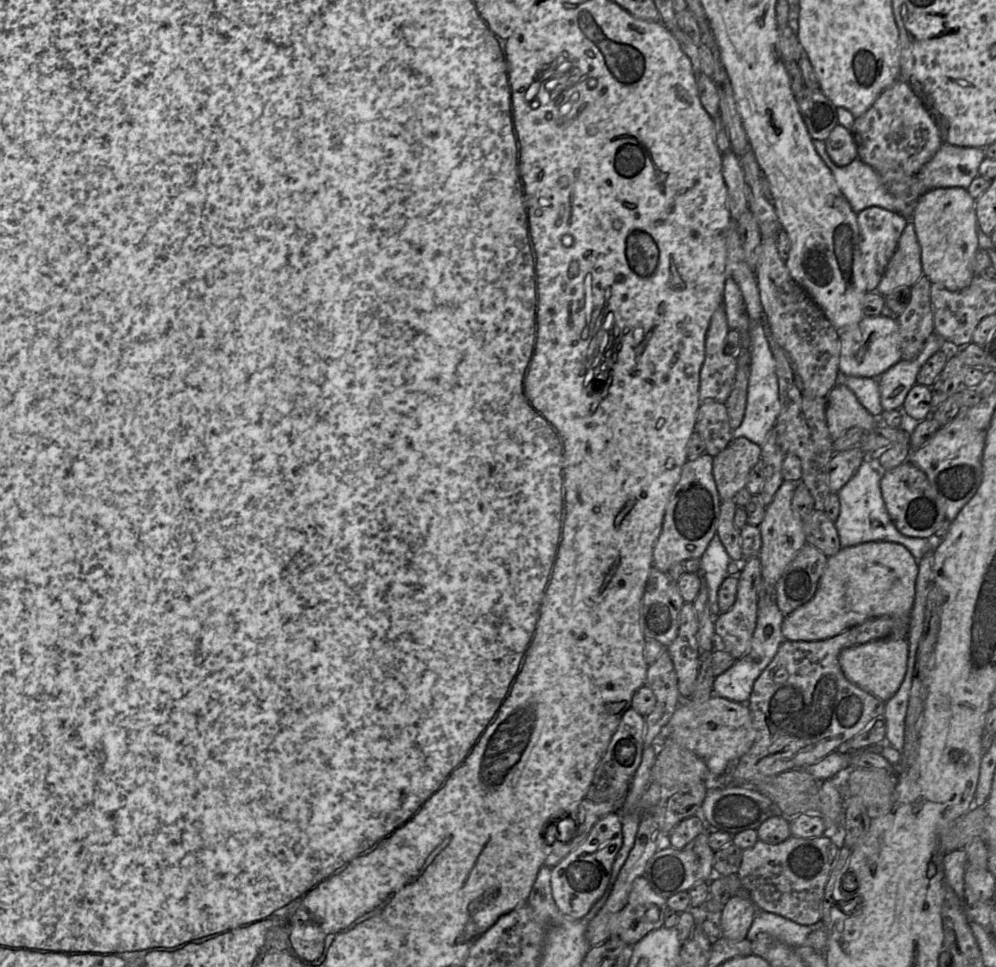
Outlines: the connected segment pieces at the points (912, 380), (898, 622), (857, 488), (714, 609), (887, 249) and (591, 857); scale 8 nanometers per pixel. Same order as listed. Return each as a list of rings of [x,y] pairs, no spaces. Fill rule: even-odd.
[[[936,332],[927,339],[921,353],[912,361],[899,360],[877,379],[883,411],[899,410],[909,390],[917,383],[917,375],[923,364],[938,350],[945,340]]]
[[[880,616],[854,625],[825,640],[792,641],[785,639],[771,663],[766,666],[764,672],[754,683],[747,704],[752,715],[755,739],[751,748],[738,760],[731,774],[730,785],[747,785],[752,781],[761,781],[784,771],[813,765],[859,734],[875,719],[883,717],[884,702],[845,677],[840,667],[839,654],[845,648],[901,634],[904,631],[908,634],[906,619]]]
[[[868,456],[863,461],[855,475],[837,492],[840,502],[840,512],[835,527],[842,547],[854,546],[870,541],[895,542],[906,547],[916,560],[932,553],[936,548],[931,538],[908,537],[895,527],[886,509],[880,480],[882,471],[877,466],[877,456]]]
[[[716,534],[701,558],[701,568],[698,573],[700,577],[703,577],[704,584],[707,586],[710,611],[713,616],[721,613],[718,606],[718,590],[728,576],[727,568],[730,561],[725,547]]]
[[[877,206],[865,208],[857,213],[860,254],[867,292],[876,291],[907,222],[908,219],[902,215]]]
[[[621,813],[607,814],[594,824],[584,841],[552,868],[552,895],[562,914],[570,919],[583,919],[589,913],[608,886],[622,842]]]

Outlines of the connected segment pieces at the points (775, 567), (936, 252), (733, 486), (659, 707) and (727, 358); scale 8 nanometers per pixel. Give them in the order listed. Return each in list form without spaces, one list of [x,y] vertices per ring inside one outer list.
[[[782,481],[773,501],[765,508],[764,519],[759,526],[762,537],[762,546],[759,555],[762,567],[762,578],[772,586],[776,585],[786,567],[807,543],[804,524],[792,509],[792,498],[797,483],[793,481]]]
[[[935,188],[919,198],[910,219],[920,245],[924,276],[952,292],[967,288],[975,275],[973,259],[979,248],[975,202],[965,188]]]
[[[735,436],[731,442],[713,458],[713,477],[716,483],[720,501],[730,500],[746,487],[749,472],[761,458],[761,446],[751,440]]]
[[[664,647],[658,659],[648,667],[646,675],[646,685],[653,691],[656,697],[656,704],[653,711],[645,717],[644,748],[658,741],[662,728],[669,722],[682,699],[678,690],[678,679],[673,661],[666,650],[667,647]]]
[[[721,304],[712,314],[706,333],[705,360],[700,372],[701,402],[725,403],[732,391],[737,360],[726,350],[729,330],[725,305]]]

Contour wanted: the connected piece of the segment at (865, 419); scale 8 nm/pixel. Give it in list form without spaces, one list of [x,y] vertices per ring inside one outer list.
[[[839,384],[826,398],[826,421],[833,441],[852,427],[869,432],[880,423],[879,418],[872,416],[847,386]]]

